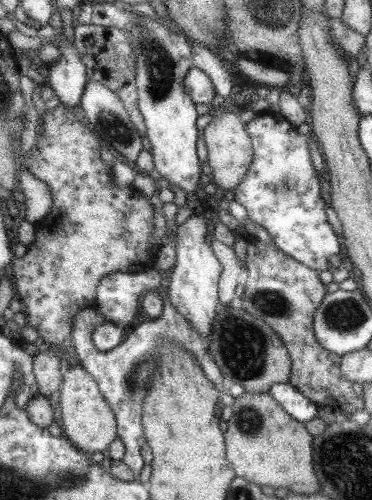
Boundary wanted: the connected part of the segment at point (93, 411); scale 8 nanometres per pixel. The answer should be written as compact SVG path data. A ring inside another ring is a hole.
M82 366L67 367L65 382L60 392L59 411L63 420L63 436L90 454L103 452L118 440L119 424L116 423L116 413L112 407L107 406L106 398L100 386L97 386L96 379Z

